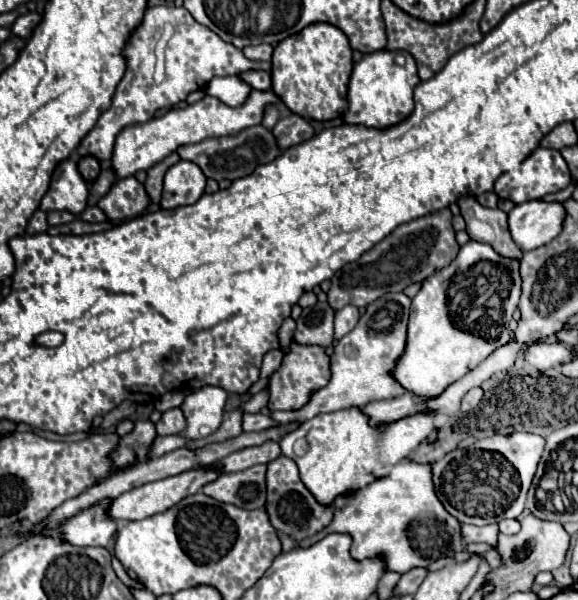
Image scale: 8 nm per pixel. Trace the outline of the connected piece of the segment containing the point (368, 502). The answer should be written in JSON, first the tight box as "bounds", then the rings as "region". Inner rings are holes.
{"bounds":[307,460,499,574],"region":[[[403,460],[403,464],[397,464],[387,478],[375,480],[375,484],[361,488],[355,496],[347,496],[347,500],[339,500],[339,504],[335,504],[333,522],[319,534],[307,539],[311,539],[313,545],[330,533],[351,534],[353,560],[361,562],[365,558],[381,558],[385,562],[385,570],[397,574],[407,574],[413,568],[427,568],[439,558],[467,562],[475,554],[479,554],[491,568],[499,564],[499,554],[495,550],[465,550],[461,522],[453,518],[435,496],[431,466],[415,464],[413,460]]]}

